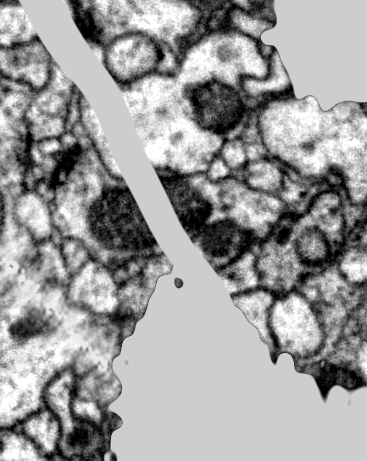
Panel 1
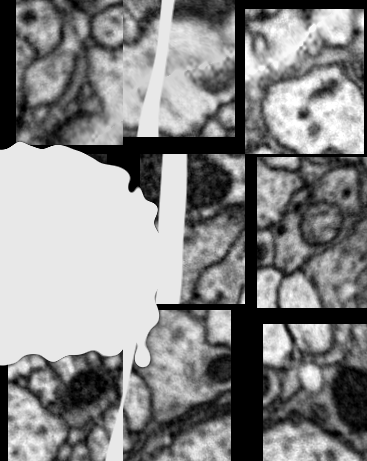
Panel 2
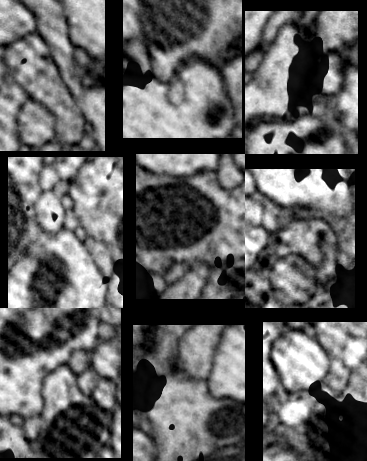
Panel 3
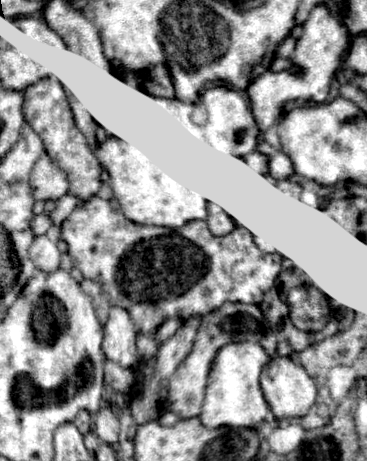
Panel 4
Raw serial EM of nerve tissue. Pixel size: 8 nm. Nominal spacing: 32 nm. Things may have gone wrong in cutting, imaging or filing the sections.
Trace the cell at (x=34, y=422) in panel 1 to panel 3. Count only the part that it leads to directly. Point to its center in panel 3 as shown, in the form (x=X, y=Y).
(x=32, y=425)

